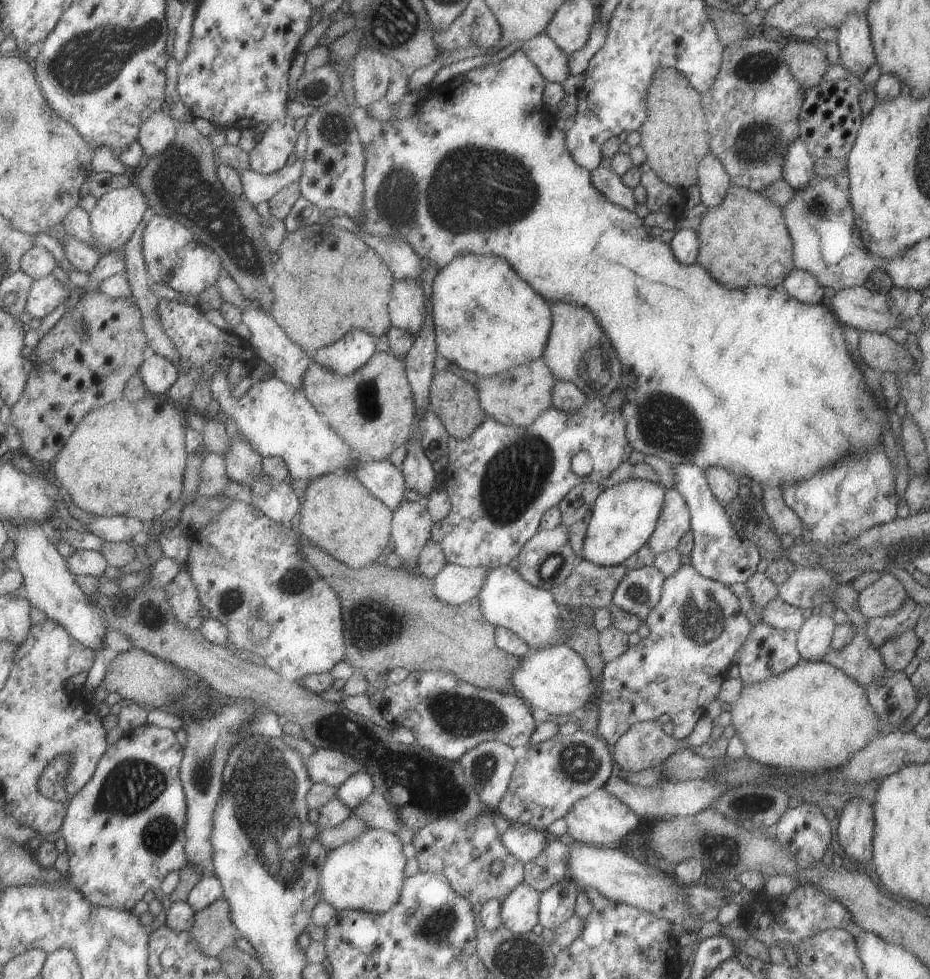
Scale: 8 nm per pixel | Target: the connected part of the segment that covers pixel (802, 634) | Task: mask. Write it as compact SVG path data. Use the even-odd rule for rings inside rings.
M825 614L811 615L796 632L796 648L801 659L819 662L827 654L835 622Z

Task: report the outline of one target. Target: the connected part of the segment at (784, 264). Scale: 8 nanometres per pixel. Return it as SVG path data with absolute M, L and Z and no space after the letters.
M729 185L725 198L717 208L706 208L699 226L695 228L699 238L697 264L707 270L713 280L717 280L726 289L740 289L748 286L780 288L785 276L793 269L793 246L787 232L787 226L781 218L781 207L773 204L769 198L757 191Z

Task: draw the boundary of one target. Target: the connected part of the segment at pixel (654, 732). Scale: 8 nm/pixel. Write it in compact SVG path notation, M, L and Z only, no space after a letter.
M657 720L632 724L613 744L613 760L625 773L658 767L673 752L683 749L682 739L663 733Z

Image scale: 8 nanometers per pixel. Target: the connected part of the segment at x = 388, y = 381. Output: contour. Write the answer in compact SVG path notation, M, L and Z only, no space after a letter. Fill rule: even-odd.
M377 351L364 367L359 368L351 376L343 376L325 368L324 364L313 361L305 374L305 392L313 406L327 416L335 432L360 454L363 458L380 461L387 460L393 450L404 444L407 446L412 438L412 429L416 422L416 397L409 380L405 360L396 358L389 351Z

